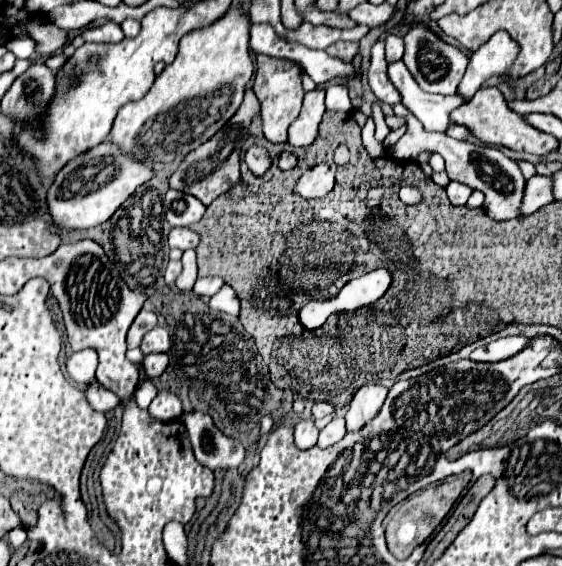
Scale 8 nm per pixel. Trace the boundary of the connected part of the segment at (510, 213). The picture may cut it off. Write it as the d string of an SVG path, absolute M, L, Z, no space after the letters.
M413 115L405 117L407 132L392 147L392 156L401 161L413 159L419 153L439 153L445 159L445 171L451 181L459 181L469 185L475 191L481 191L485 195L483 201L483 211L495 219L495 221L509 221L521 217L521 199L525 191L525 177L519 169L519 165L511 159L507 159L501 149L491 149L467 141L455 141L443 133L429 133L423 129L420 121Z

